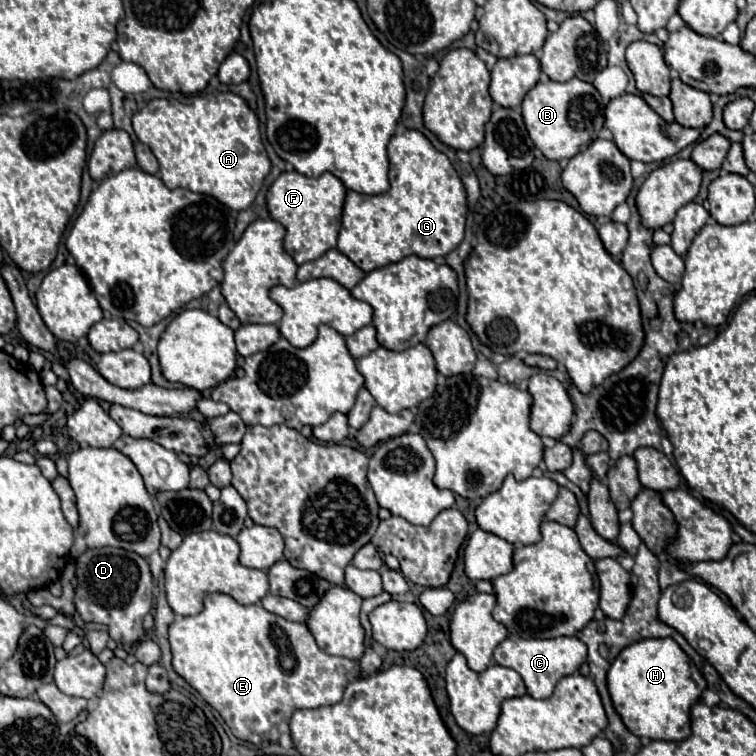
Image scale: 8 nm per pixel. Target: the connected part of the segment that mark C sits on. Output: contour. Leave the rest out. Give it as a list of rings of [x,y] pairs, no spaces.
[[[558,637],[558,639],[520,639],[520,641],[512,641],[512,639],[504,639],[496,651],[494,651],[494,661],[502,667],[510,667],[514,669],[524,685],[530,697],[536,699],[546,699],[552,695],[554,685],[558,683],[558,679],[572,675],[574,671],[578,671],[578,667],[586,661],[586,647],[584,643],[580,643],[580,639],[576,637]]]

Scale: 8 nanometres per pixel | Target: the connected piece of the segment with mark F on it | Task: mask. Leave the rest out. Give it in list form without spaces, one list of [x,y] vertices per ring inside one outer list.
[[[292,171],[282,173],[270,185],[266,193],[268,213],[286,229],[284,251],[294,259],[294,263],[302,265],[306,261],[314,261],[336,245],[344,197],[346,187],[332,173],[322,173],[320,177],[306,177]]]

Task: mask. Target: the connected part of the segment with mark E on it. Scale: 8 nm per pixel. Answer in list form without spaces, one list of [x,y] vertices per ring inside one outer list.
[[[224,593],[206,595],[204,609],[198,615],[178,615],[168,629],[168,641],[174,671],[184,677],[202,695],[202,699],[222,715],[238,739],[254,745],[262,741],[278,741],[278,737],[288,731],[288,721],[294,711],[338,703],[342,699],[344,685],[360,675],[360,665],[356,661],[328,655],[318,649],[312,633],[304,623],[272,615],[262,605],[240,605]]]

